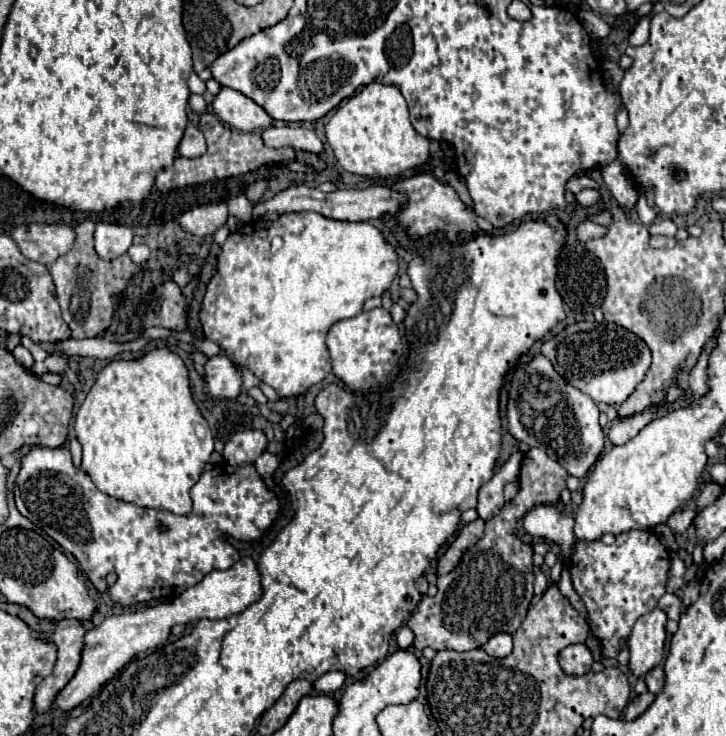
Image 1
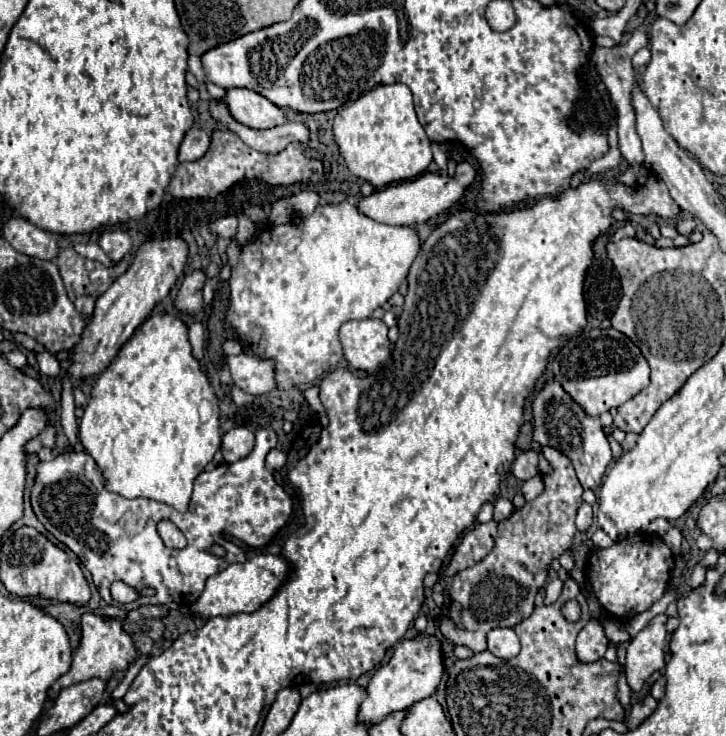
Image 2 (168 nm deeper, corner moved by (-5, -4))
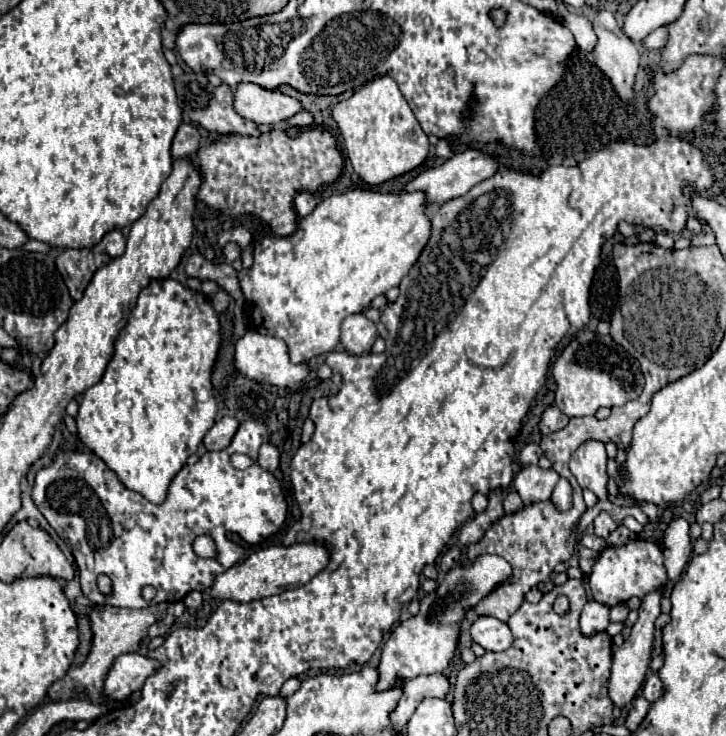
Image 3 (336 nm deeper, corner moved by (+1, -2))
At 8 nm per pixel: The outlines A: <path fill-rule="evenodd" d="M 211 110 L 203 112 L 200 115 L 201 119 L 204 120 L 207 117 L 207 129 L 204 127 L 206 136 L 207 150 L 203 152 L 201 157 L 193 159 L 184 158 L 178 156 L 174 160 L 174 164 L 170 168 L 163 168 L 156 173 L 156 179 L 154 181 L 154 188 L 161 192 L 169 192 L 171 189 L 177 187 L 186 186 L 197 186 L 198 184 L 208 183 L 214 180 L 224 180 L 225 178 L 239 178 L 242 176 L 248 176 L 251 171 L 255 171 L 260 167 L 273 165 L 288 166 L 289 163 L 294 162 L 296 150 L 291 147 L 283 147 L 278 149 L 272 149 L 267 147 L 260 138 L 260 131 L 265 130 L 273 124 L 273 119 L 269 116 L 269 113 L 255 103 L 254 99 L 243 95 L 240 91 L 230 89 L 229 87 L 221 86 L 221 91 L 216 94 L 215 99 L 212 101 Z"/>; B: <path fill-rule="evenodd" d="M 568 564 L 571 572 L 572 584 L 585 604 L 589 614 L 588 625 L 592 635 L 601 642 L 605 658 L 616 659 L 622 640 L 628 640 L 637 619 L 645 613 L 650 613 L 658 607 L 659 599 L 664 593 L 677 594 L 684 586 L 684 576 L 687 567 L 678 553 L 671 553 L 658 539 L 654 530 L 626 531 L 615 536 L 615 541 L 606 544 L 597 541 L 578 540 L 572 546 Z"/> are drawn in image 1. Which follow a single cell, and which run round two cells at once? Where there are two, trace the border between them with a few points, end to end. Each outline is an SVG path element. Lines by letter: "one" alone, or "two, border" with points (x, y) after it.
A: two, border (210, 110), (227, 125), (237, 130), (256, 130), (259, 132)
B: two, border (671, 553), (669, 555), (669, 566), (665, 583), (666, 591)

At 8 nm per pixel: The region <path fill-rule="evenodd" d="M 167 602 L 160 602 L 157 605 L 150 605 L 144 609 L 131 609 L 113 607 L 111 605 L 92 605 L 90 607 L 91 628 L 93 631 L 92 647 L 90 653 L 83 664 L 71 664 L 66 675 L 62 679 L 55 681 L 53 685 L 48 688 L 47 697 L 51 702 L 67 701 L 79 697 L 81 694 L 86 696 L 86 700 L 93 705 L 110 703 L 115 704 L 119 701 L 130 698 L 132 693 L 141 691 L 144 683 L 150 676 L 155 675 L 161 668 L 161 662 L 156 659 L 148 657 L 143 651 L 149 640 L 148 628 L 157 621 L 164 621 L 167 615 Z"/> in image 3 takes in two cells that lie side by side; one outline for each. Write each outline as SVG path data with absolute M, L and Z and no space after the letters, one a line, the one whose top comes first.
M160 602L157 605L150 605L144 609L131 609L131 608L121 608L113 607L111 605L92 605L90 607L90 618L91 628L93 631L92 647L90 648L90 653L83 664L71 664L68 668L66 675L62 679L55 681L53 685L48 688L47 697L50 698L51 702L57 701L67 701L79 697L81 694L86 696L86 700L93 705L108 703L107 695L104 693L104 686L106 682L106 676L113 666L113 663L118 656L125 653L141 652L144 647L146 647L147 641L149 640L148 628L157 621L164 621L167 615L167 602Z
M146 652L125 653L118 656L106 676L104 693L108 703L115 704L141 691L150 676L161 668L161 662L148 657Z

